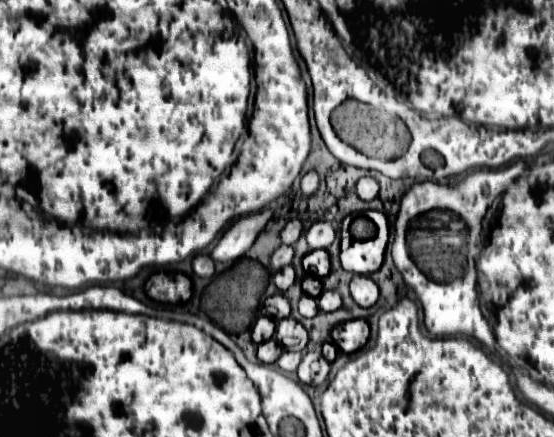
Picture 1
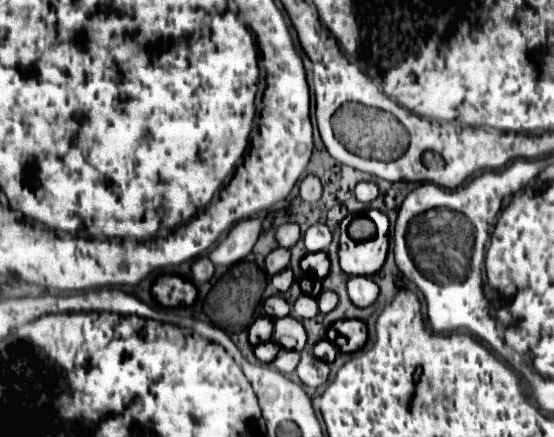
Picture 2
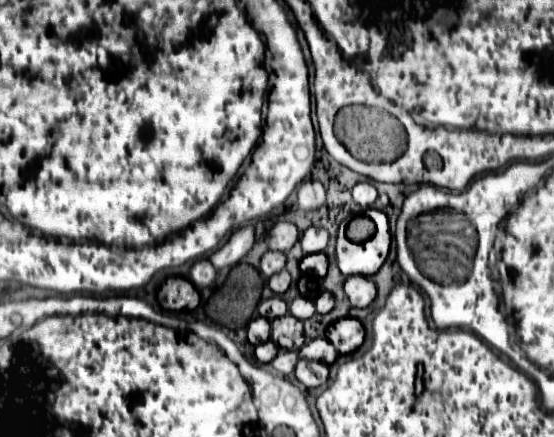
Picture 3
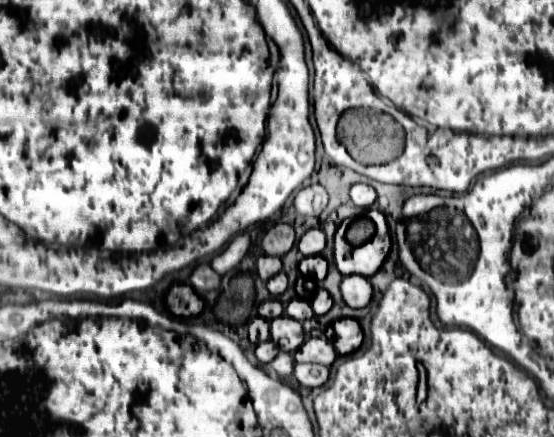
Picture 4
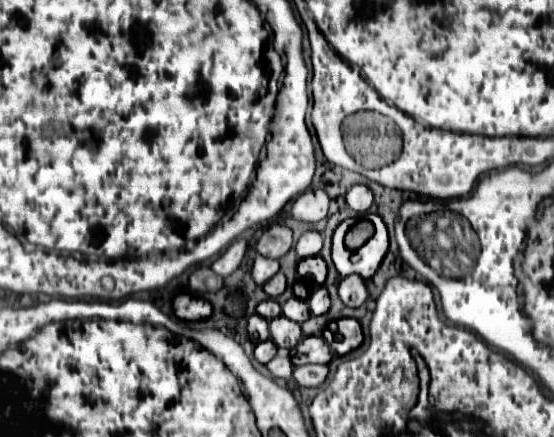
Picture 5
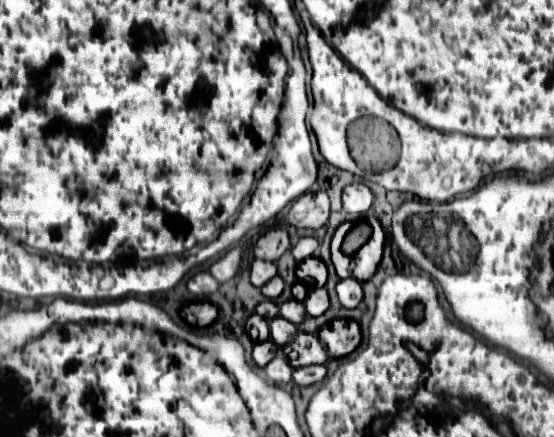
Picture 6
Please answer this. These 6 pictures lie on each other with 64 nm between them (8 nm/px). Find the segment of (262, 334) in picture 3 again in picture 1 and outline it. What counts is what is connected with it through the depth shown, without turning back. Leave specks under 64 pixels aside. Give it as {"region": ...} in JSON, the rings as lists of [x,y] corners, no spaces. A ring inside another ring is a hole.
{"region":[[[262,316],[262,318],[256,320],[256,324],[254,324],[254,328],[252,328],[252,340],[254,340],[256,344],[260,344],[260,342],[272,338],[274,330],[276,330],[276,322],[274,322],[272,318],[268,318],[268,316]]]}

